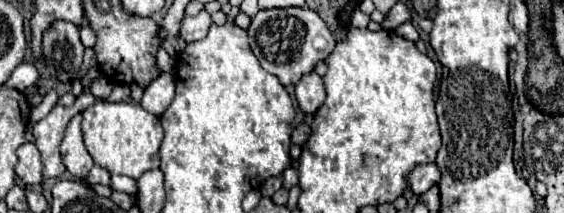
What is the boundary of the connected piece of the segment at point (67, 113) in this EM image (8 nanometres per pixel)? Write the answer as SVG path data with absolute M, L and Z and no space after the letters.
M84 93L82 97L76 99L76 103L72 107L56 105L44 119L40 119L34 125L34 143L36 143L38 151L42 153L44 179L60 177L66 171L66 167L62 165L62 159L60 159L60 141L64 137L66 125L74 115L78 115L80 111L84 111L88 105L92 105L96 101L98 99L94 95Z

